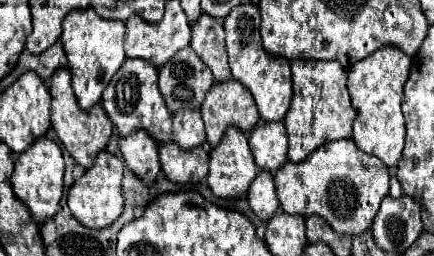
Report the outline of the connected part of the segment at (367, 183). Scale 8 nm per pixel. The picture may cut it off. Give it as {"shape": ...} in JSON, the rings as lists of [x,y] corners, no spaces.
{"shape":[[[349,138],[325,142],[305,162],[287,162],[275,174],[275,190],[287,214],[317,214],[339,234],[361,234],[371,228],[381,200],[389,194],[387,166],[357,148]]]}

